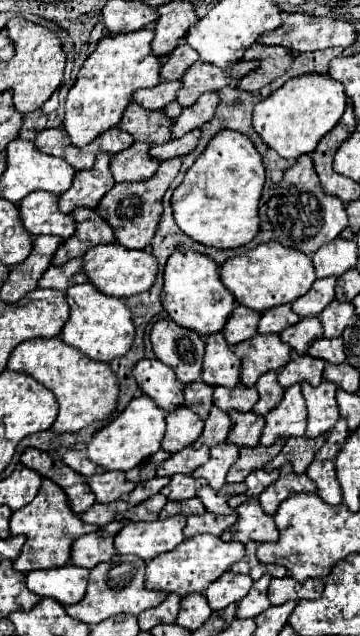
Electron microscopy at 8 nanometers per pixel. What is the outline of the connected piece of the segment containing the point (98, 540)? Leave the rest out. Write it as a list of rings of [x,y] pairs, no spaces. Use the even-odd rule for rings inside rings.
[[[113,520],[107,526],[99,528],[97,532],[77,538],[75,546],[71,548],[71,564],[81,568],[93,568],[99,562],[111,560],[117,554],[113,546],[113,538],[125,524],[127,520]]]

